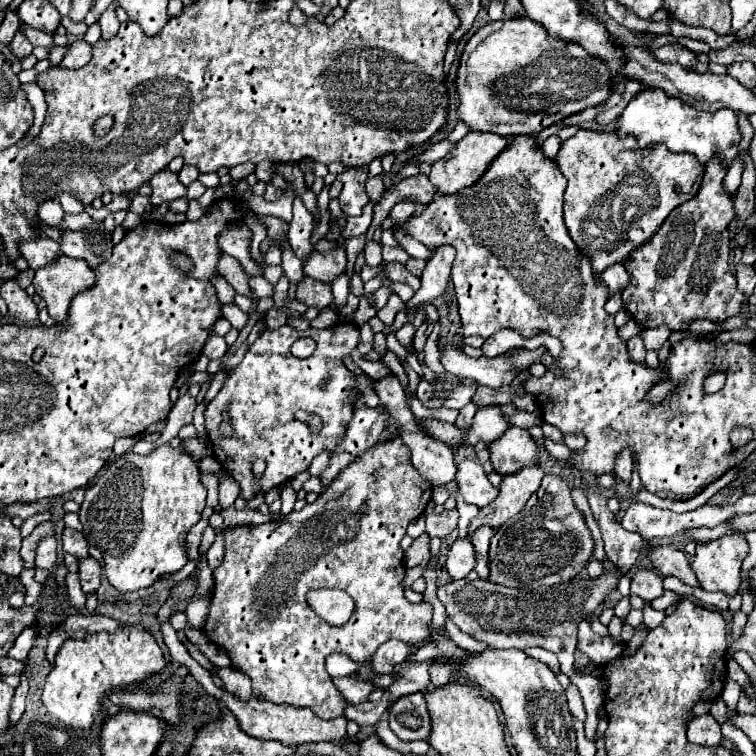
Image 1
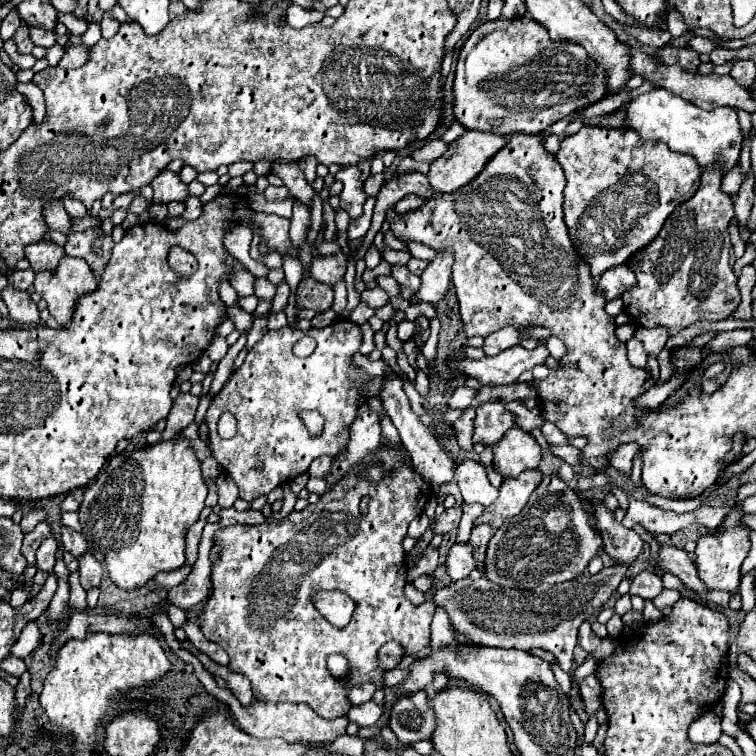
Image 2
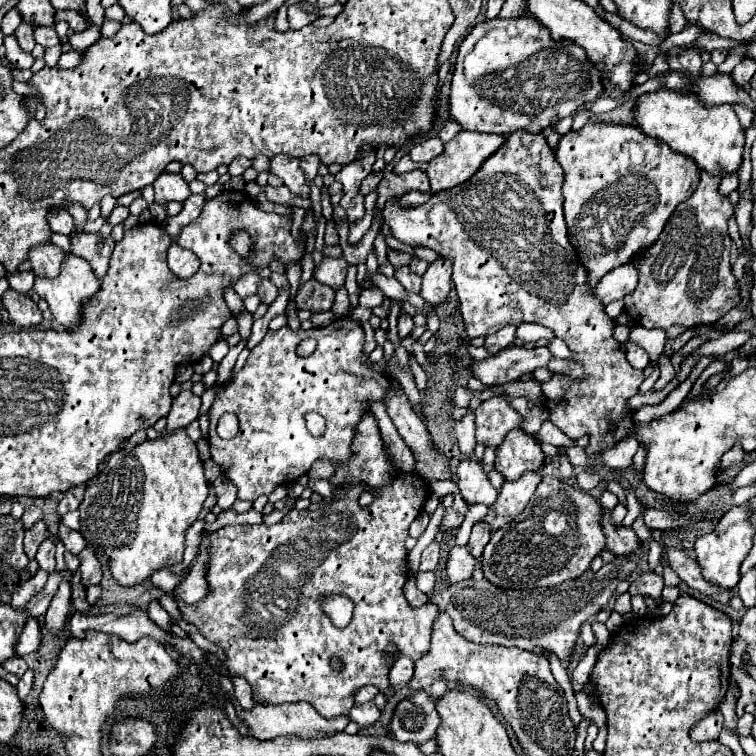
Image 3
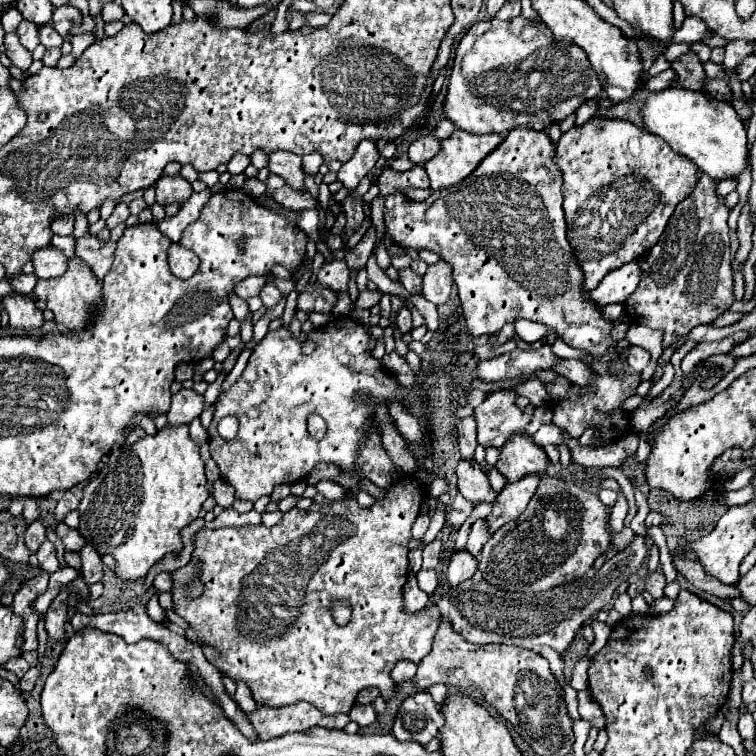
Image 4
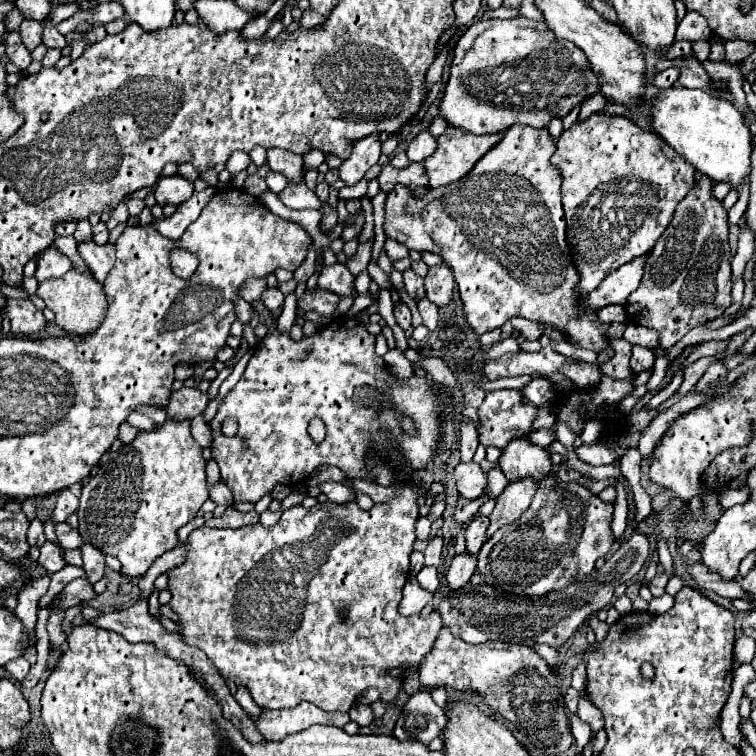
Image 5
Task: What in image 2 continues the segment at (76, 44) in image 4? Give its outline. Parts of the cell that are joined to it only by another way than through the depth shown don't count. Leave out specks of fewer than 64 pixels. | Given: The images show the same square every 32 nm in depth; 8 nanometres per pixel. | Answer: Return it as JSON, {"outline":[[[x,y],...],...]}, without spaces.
{"outline":[[[92,22],[86,30],[84,36],[70,36],[70,44],[86,44],[86,46],[94,46],[100,40],[100,24]]]}

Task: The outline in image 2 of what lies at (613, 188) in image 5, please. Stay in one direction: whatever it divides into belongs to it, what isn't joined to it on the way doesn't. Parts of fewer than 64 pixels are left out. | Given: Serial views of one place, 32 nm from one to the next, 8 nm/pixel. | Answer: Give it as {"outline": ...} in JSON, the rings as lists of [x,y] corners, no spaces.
{"outline":[[[582,126],[580,132],[564,138],[556,160],[568,180],[564,188],[568,232],[596,280],[608,268],[624,264],[644,244],[650,244],[672,210],[694,196],[702,174],[692,156],[670,152],[662,142],[640,144],[632,130],[592,126]]]}

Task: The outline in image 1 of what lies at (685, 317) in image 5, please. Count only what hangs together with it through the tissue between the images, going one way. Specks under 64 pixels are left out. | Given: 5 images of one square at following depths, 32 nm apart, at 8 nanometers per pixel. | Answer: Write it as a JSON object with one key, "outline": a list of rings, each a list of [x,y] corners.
{"outline":[[[710,160],[700,192],[674,208],[652,240],[646,240],[622,260],[622,266],[630,274],[630,284],[622,290],[624,310],[642,328],[666,324],[672,330],[680,330],[690,318],[724,322],[740,314],[746,298],[728,268],[730,232],[726,228],[734,218],[734,204],[722,186],[724,176],[724,164]]]}

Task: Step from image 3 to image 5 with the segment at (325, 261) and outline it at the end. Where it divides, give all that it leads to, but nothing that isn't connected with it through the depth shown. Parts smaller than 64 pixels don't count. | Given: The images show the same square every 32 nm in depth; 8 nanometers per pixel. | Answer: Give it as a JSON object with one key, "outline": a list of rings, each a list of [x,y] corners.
{"outline":[[[332,264],[332,266],[322,266],[318,274],[318,286],[326,288],[338,296],[350,296],[352,298],[352,286],[354,286],[354,276],[346,268],[346,264]]]}

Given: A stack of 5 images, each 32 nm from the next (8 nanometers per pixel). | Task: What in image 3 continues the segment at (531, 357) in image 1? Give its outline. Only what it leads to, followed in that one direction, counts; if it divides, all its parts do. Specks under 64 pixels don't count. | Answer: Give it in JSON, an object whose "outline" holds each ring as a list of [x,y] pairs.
{"outline":[[[512,346],[512,348],[498,352],[496,356],[476,360],[468,368],[470,368],[472,376],[476,376],[482,384],[494,386],[494,384],[514,382],[522,374],[534,372],[534,368],[546,366],[550,358],[552,358],[552,354],[546,346],[538,346],[534,350]]]}

